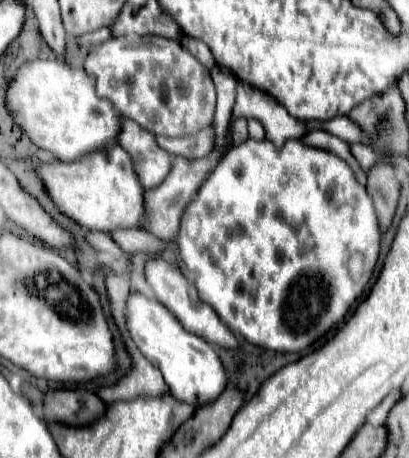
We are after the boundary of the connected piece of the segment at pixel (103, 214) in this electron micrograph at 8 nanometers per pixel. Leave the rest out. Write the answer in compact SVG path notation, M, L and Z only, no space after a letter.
M119 144L91 152L75 162L43 164L39 176L51 200L87 230L111 232L117 228L141 228L147 218L145 188L133 170L133 158Z

